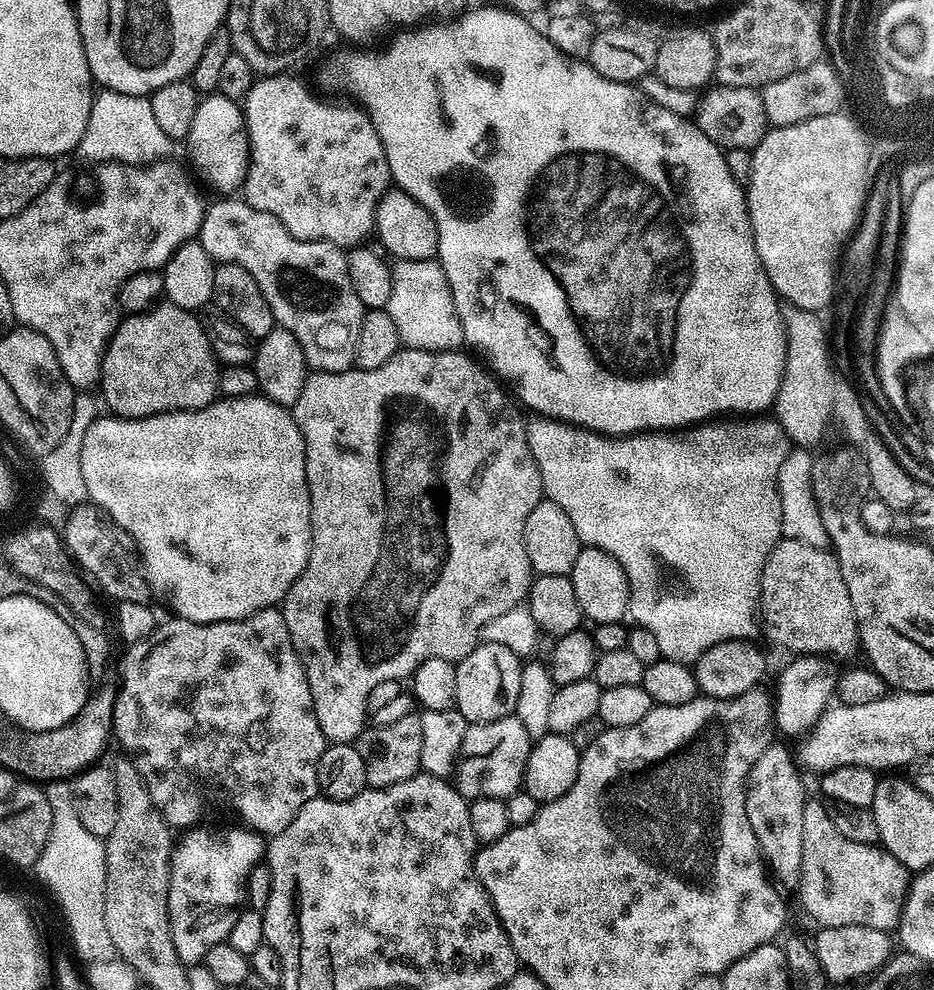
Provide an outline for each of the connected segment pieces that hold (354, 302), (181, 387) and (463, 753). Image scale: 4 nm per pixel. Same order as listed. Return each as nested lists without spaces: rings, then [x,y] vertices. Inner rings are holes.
[[[216,198],[204,209],[198,242],[222,264],[237,264],[254,277],[270,302],[279,327],[290,330],[302,346],[309,369],[347,372],[356,363],[358,330],[365,306],[354,294],[345,249],[325,240],[299,240],[270,214],[254,210],[243,198]]]
[[[157,302],[144,312],[125,315],[112,332],[102,358],[98,396],[103,407],[122,420],[141,420],[163,412],[193,412],[217,399],[221,365],[195,311],[176,304]]]
[[[515,714],[485,724],[469,724],[466,738],[462,738],[454,773],[456,787],[469,801],[476,800],[479,796],[507,800],[509,796],[521,791],[526,758],[533,743],[533,736],[526,734],[526,726],[522,726],[522,722]]]

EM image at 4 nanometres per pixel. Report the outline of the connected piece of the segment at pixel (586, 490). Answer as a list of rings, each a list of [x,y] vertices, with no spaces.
[[[536,418],[528,424],[528,445],[542,474],[544,496],[558,502],[558,506],[566,510],[574,530],[578,530],[581,545],[606,550],[606,554],[613,556],[618,566],[622,566],[630,590],[628,616],[634,618],[636,624],[646,626],[650,634],[654,634],[660,655],[665,660],[692,666],[696,663],[696,657],[710,650],[710,646],[718,646],[718,642],[752,640],[755,632],[757,635],[762,570],[766,566],[768,555],[782,539],[782,498],[779,497],[778,474],[790,449],[788,435],[775,418],[757,420],[760,421],[748,428],[700,426],[695,429],[696,440],[683,440],[680,437],[683,435],[663,432],[637,432],[635,436],[602,436],[599,432],[590,432],[586,428],[561,424],[558,420],[547,418]]]

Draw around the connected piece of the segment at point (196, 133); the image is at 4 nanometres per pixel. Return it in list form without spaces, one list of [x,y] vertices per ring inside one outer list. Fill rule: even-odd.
[[[219,94],[203,97],[194,110],[194,122],[186,141],[188,156],[196,167],[195,175],[205,180],[216,194],[236,194],[244,187],[248,168],[248,137],[242,131],[244,113],[235,100],[227,100]]]

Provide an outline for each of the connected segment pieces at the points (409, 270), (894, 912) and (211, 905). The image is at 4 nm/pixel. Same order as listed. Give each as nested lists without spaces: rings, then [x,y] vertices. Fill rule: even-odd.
[[[439,259],[396,260],[392,264],[392,293],[387,309],[398,326],[401,345],[411,340],[432,340],[432,352],[450,352],[448,340],[462,340],[460,319],[452,305],[452,291]]]
[[[805,799],[802,810],[802,866],[800,867],[800,887],[798,895],[804,908],[817,920],[820,928],[834,926],[870,926],[892,930],[899,925],[904,909],[904,899],[908,896],[910,872],[883,846],[854,842],[845,838],[834,826],[829,805],[823,799]]]
[[[239,827],[225,832],[190,830],[173,847],[168,895],[170,934],[174,938],[174,950],[178,950],[178,958],[186,966],[199,965],[212,947],[227,941],[242,911],[239,904],[246,896],[244,887],[250,870],[265,859],[265,837]]]

